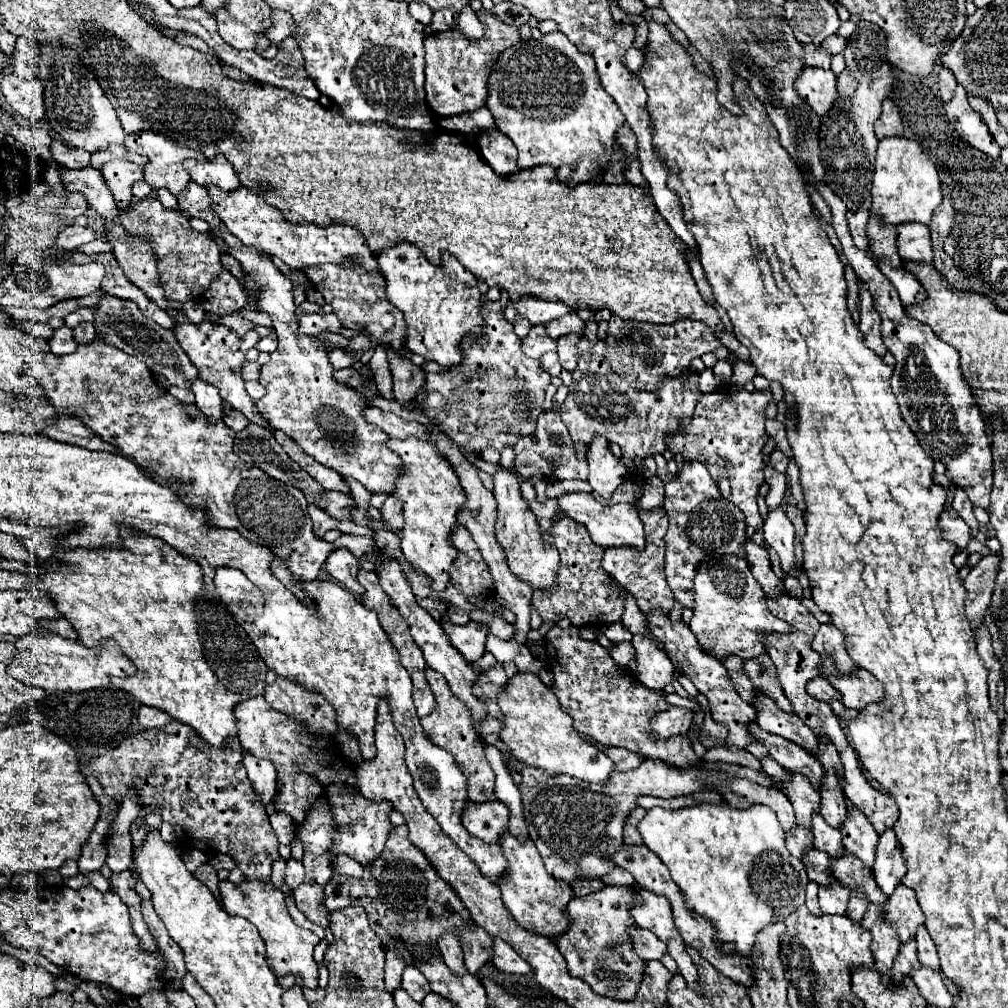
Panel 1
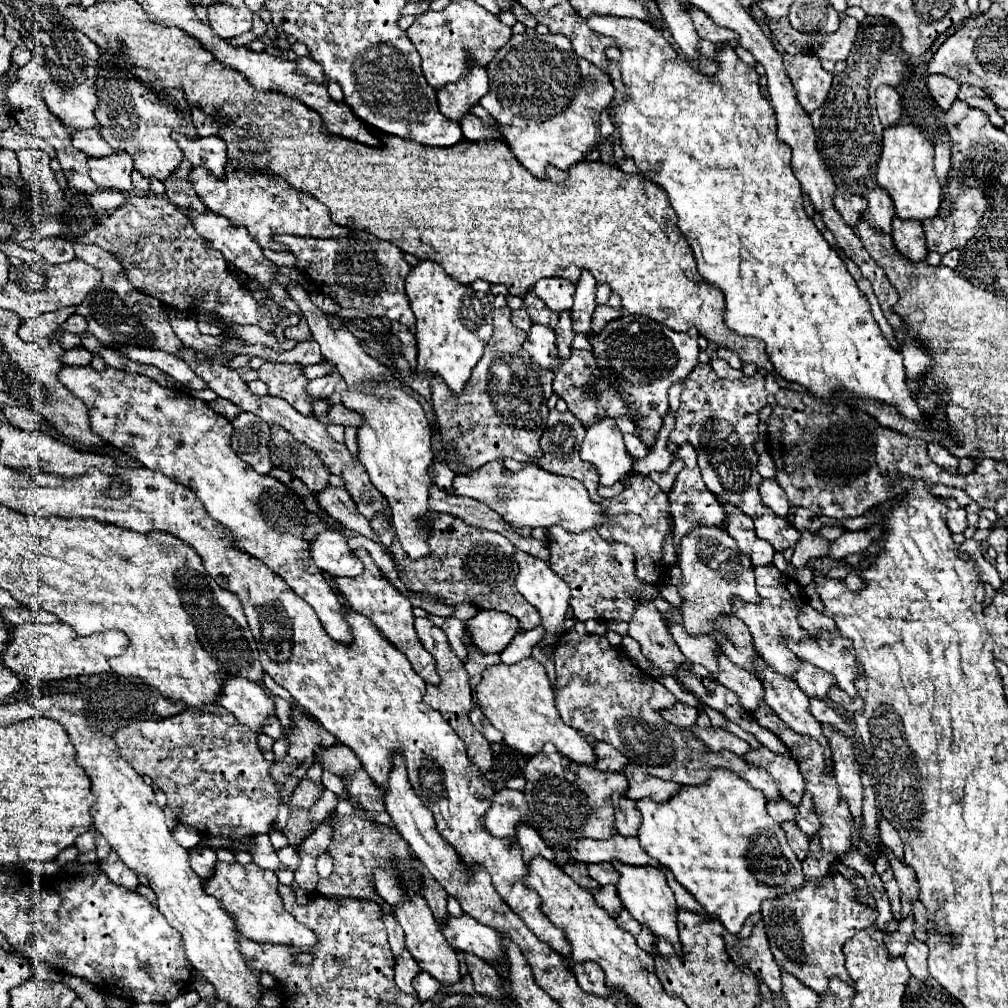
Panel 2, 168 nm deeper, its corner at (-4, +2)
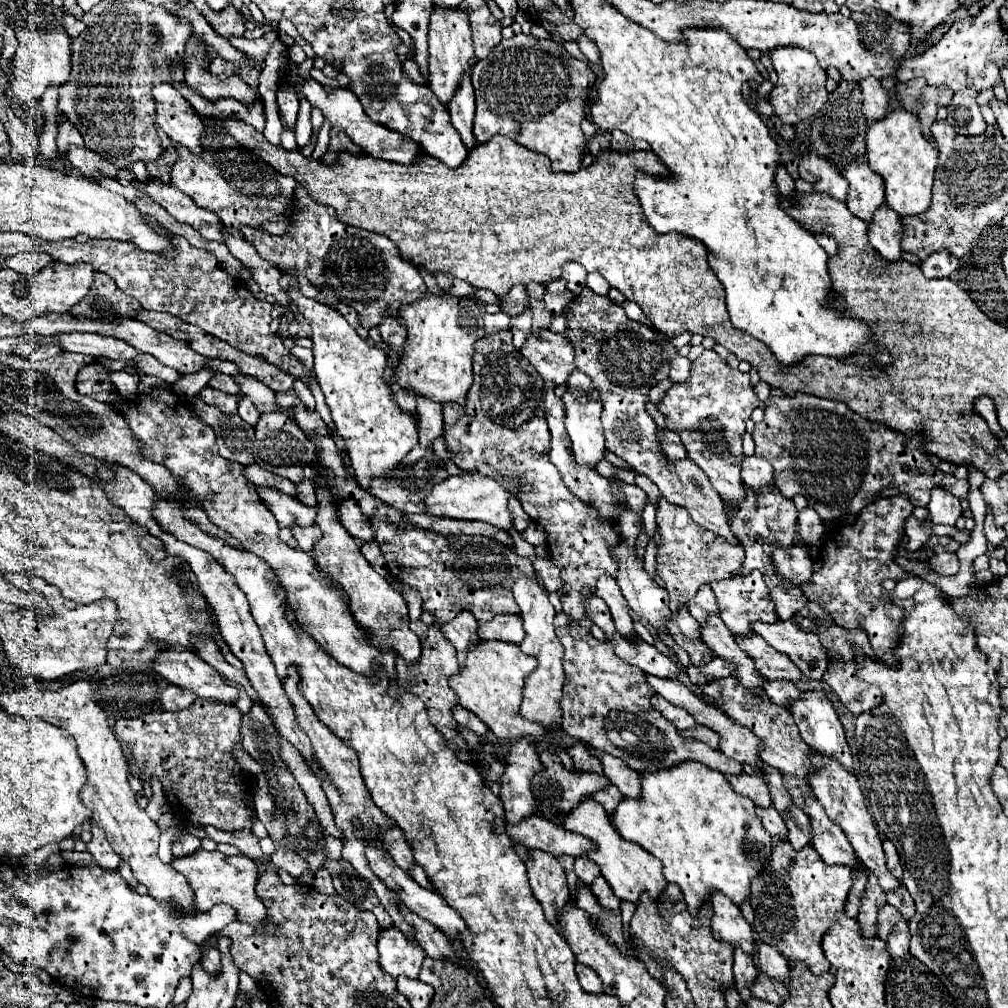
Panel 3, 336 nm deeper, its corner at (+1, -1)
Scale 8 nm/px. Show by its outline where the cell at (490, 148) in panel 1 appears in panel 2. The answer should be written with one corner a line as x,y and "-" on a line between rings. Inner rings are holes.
476,104
476,108
472,108
472,112
468,112
460,124
463,136
468,141
502,139
502,134
492,126
488,112
480,104

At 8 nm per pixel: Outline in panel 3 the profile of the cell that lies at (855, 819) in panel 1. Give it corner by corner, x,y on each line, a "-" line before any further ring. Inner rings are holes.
811,691
811,693
803,693
803,699
801,701
795,701
793,707
791,707
791,713
795,717
795,723
801,731
801,737
803,741
813,749
817,751
821,757
825,759
833,759
837,763
841,763
847,771
853,771
853,755
851,755
851,749
845,741
845,733
843,733
843,727
837,719
837,713
831,705
831,701
823,695
823,693
817,693
817,691

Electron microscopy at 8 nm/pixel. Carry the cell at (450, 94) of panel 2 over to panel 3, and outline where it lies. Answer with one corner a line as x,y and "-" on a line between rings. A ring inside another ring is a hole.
435,5
429,21
429,87
443,105
449,105
451,99
457,95
461,87
461,77
465,75
471,59
473,59
473,39
467,15
463,15
463,11
459,9

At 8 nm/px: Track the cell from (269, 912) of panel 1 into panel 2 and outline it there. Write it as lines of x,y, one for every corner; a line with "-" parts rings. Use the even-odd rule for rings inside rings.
218,860
214,866
214,874
202,882
202,888
206,894
214,896
226,912
232,914
238,932
244,934
246,938
256,940
260,944
270,942
270,944
284,944
284,946
308,950
316,944
316,936
312,930
296,922
296,918
284,910
278,894
278,884
280,882
274,872
264,870
254,862
242,866
240,862
228,864

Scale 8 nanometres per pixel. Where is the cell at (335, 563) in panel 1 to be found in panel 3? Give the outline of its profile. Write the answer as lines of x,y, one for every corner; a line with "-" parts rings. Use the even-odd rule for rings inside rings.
293,525
293,537
297,539
301,551
311,553
313,545
321,537
321,531
319,531
319,527
299,527
299,525

